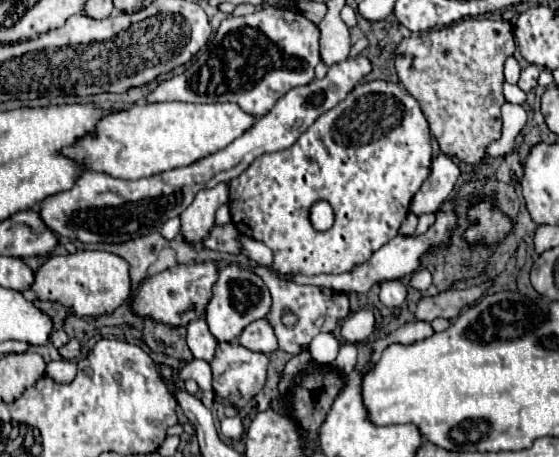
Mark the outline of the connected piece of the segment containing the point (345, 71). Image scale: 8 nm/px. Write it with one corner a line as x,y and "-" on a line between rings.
365,57
347,59
329,67
325,79
315,79
309,85
293,87
289,93
285,93
285,97
281,97
281,101
277,101
277,105
267,115
257,119
257,125
253,125
253,129
243,133
225,149
187,167
179,167
137,181
115,179
99,171
85,171
77,179
73,189
47,197
43,201
41,217
49,225
49,229
57,233
57,237
79,239
83,243
123,243
149,233
159,233
161,225
167,219
181,215
201,189
209,189
221,181
229,183
231,179
241,175
257,157
291,147
321,113
333,109
339,101
343,101
347,93
369,71
371,63

